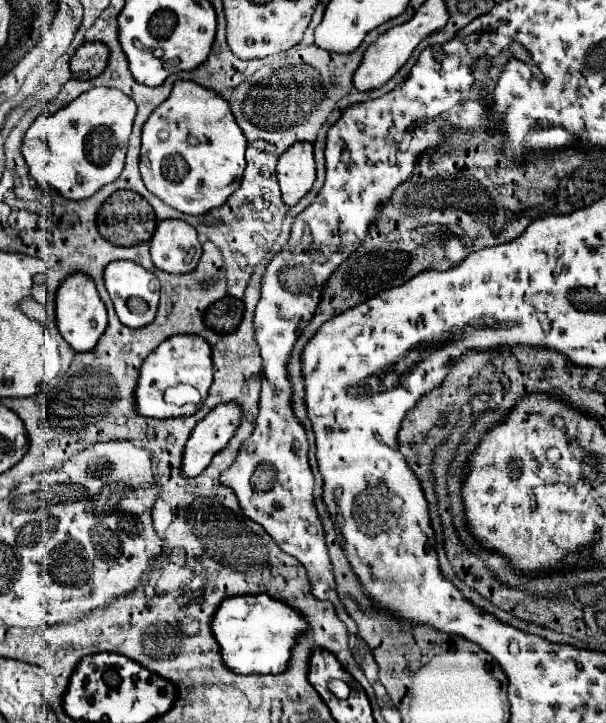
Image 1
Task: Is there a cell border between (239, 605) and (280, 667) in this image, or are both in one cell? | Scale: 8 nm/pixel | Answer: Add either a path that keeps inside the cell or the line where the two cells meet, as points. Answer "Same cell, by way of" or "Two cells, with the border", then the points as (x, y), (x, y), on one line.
Same cell, by way of (231, 610), (223, 621), (241, 625)

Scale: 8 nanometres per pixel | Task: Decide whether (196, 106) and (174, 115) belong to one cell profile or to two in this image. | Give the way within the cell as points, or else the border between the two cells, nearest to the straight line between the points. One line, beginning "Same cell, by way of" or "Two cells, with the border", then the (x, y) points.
Same cell, by way of (185, 108)

